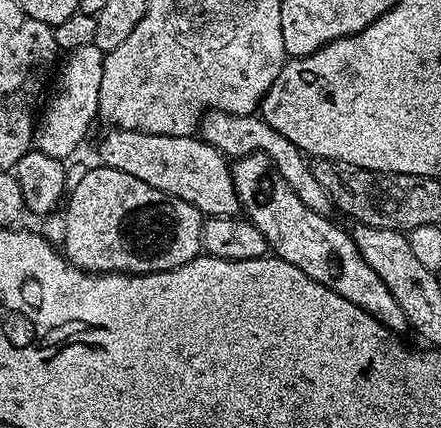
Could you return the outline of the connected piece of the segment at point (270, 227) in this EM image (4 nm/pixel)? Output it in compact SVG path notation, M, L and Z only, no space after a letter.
M261 152L236 157L231 164L231 175L244 219L263 234L272 255L283 262L291 262L291 266L295 266L295 270L303 270L309 280L335 290L335 294L347 298L347 302L355 302L355 306L374 316L392 332L401 334L409 328L403 310L399 310L399 302L395 302L391 290L383 286L383 278L367 266L352 235L332 224L328 215L311 210L311 206L303 206L303 202L299 202L299 194L283 182L267 157Z

